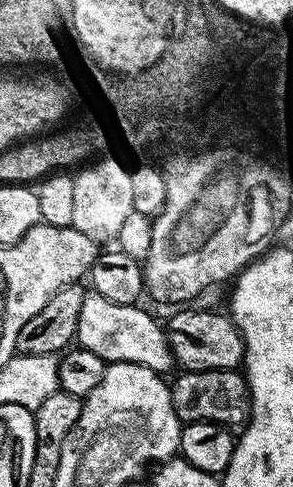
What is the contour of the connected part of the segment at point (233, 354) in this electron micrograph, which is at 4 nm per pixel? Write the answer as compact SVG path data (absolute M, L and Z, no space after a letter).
M181 307L170 319L169 325L164 326L165 338L169 340L169 346L173 352L174 362L182 370L194 373L195 371L211 371L212 369L237 369L245 359L245 344L241 338L241 332L237 330L237 324L233 322L228 312L212 313L209 309L189 309L193 307Z

